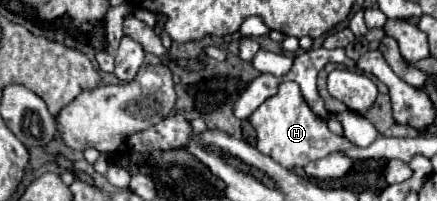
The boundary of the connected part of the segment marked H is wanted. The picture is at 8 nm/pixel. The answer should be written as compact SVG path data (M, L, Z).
M280 82L276 96L262 102L250 115L249 122L256 130L256 148L262 154L274 158L284 168L306 166L308 162L338 150L350 154L350 140L328 130L326 122L320 120L310 110L310 106L306 106L306 100L302 98L296 82Z

